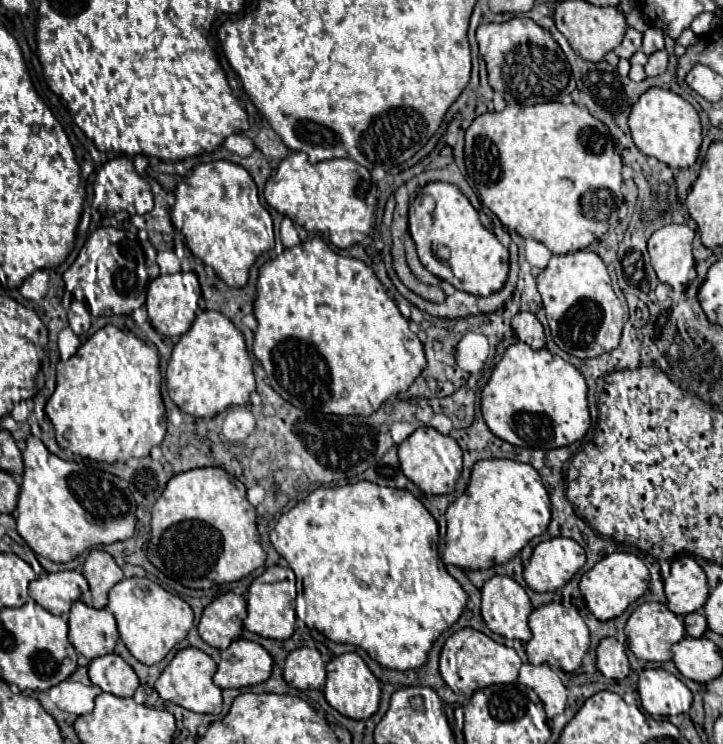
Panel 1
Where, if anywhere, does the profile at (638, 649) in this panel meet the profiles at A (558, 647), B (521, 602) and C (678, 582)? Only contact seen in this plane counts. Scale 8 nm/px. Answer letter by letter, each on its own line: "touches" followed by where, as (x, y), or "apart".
A: apart
B: apart
C: touches (672, 611)

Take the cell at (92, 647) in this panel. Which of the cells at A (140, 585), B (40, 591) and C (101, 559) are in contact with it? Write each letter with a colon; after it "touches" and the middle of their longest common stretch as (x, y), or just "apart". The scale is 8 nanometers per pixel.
A: touches (115, 621)
B: touches (71, 605)
C: touches (90, 606)

